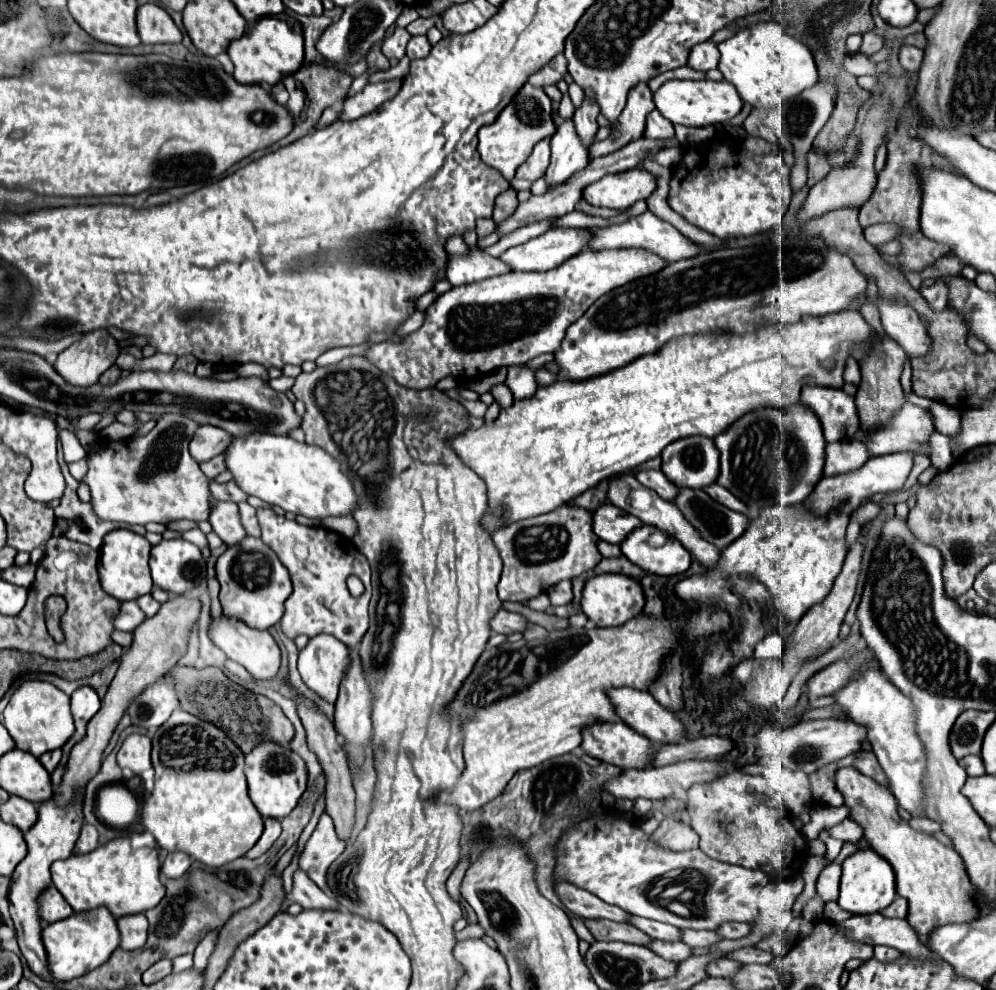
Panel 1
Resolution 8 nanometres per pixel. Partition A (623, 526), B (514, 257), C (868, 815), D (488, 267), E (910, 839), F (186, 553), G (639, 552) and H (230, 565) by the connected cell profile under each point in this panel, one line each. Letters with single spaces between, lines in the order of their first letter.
A
B
C E
D
F
G
H

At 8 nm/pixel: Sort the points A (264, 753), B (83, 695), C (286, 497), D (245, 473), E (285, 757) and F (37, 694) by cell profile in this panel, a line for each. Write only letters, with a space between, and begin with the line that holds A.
A E
B
C D
F

